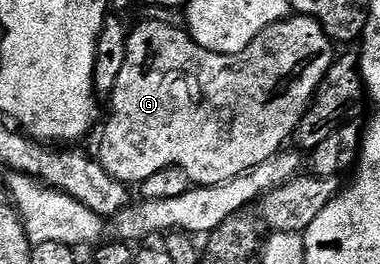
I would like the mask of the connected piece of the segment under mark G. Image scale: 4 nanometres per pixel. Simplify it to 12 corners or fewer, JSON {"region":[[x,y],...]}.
{"region":[[316,18],[209,52],[127,35],[97,151],[195,186],[286,147],[337,57]]}

